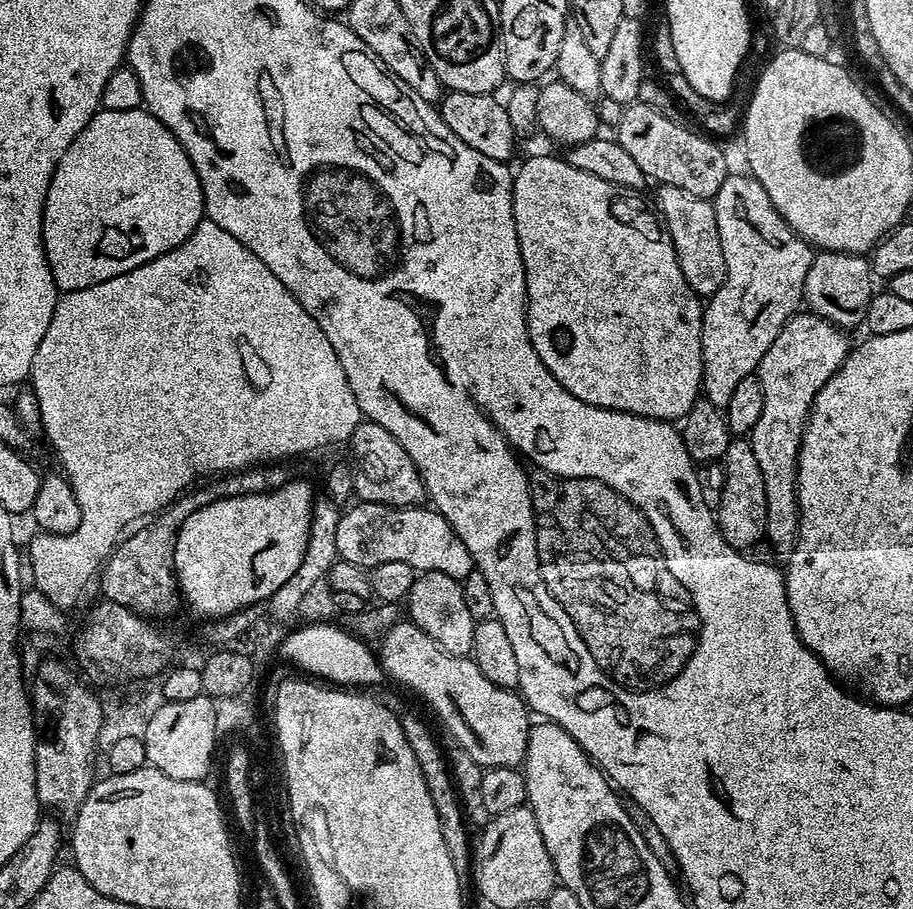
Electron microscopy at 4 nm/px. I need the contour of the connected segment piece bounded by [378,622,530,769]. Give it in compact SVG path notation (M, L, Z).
M399 622L385 633L378 644L378 657L383 675L417 692L474 762L490 769L510 768L523 761L528 748L530 709L519 691L490 682L469 657L446 654L430 634L411 622Z

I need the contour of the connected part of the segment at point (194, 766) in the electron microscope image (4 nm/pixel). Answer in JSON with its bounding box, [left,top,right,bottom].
[143,694,218,781]

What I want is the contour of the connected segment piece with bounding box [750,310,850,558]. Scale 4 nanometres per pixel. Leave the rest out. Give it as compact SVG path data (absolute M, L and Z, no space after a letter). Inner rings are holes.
M807 310L797 311L795 316L786 322L786 326L782 326L782 330L778 334L778 338L774 338L774 346L770 346L770 350L766 350L766 354L762 358L758 369L758 379L762 386L762 398L764 405L762 406L762 415L758 417L758 426L754 426L754 430L750 434L750 443L754 450L754 458L758 458L758 467L762 470L762 482L766 486L766 530L764 535L767 543L772 543L772 548L781 558L787 558L792 555L796 548L796 540L800 537L800 507L796 501L796 467L798 466L798 458L800 457L800 440L804 436L804 425L808 423L808 413L812 411L812 403L818 394L818 390L822 390L822 386L826 386L826 382L831 376L842 366L842 362L848 357L850 351L850 343L846 337L845 329L837 328L830 321L822 319L820 316L813 316Z

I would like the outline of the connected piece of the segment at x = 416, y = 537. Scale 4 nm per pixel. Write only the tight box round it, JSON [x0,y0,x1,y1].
[337,502,474,582]

